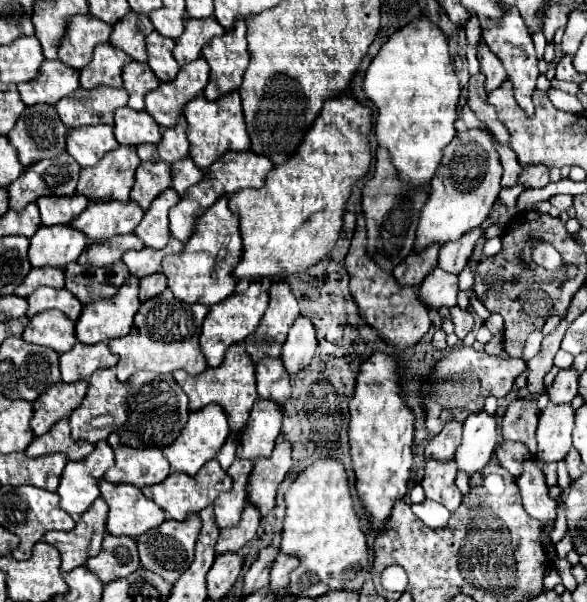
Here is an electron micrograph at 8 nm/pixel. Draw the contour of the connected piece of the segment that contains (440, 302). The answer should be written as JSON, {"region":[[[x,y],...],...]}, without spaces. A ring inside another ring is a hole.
{"region":[[[434,268],[430,278],[426,278],[426,282],[422,282],[422,286],[418,288],[418,298],[430,308],[456,306],[456,294],[458,294],[458,276],[452,276],[440,268]]]}

